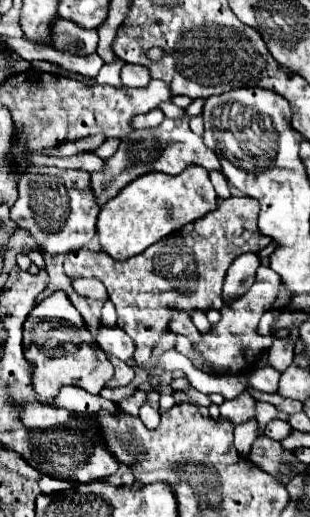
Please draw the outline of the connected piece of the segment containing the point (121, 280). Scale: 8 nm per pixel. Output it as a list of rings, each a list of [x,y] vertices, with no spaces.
[[[255,198],[219,200],[219,208],[201,220],[195,220],[159,244],[147,248],[131,260],[111,260],[107,252],[79,248],[65,256],[65,274],[69,278],[97,278],[109,292],[109,300],[117,308],[117,326],[127,332],[135,344],[135,362],[145,366],[151,350],[159,344],[159,336],[169,330],[169,308],[187,310],[219,310],[223,306],[221,286],[231,262],[245,254],[257,254],[271,244],[271,238],[261,236],[257,228],[259,202]]]

